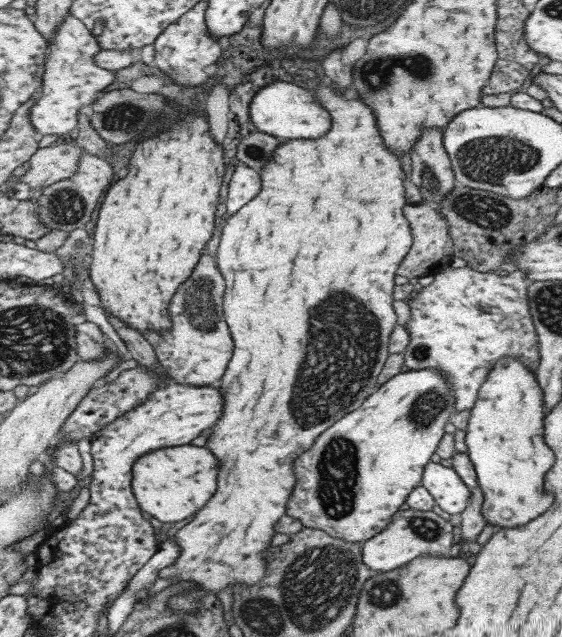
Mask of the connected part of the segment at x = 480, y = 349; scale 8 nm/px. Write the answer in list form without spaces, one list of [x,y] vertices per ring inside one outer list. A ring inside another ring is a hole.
[[[446,267],[434,276],[434,280],[418,293],[413,293],[406,301],[410,311],[410,322],[404,325],[409,332],[408,345],[402,351],[404,367],[436,369],[444,375],[449,391],[453,395],[453,413],[470,409],[476,402],[478,391],[494,363],[502,357],[514,357],[526,369],[535,372],[538,367],[538,340],[528,309],[527,288],[531,282],[523,271],[512,271],[506,276],[496,273],[481,273],[470,267]]]

